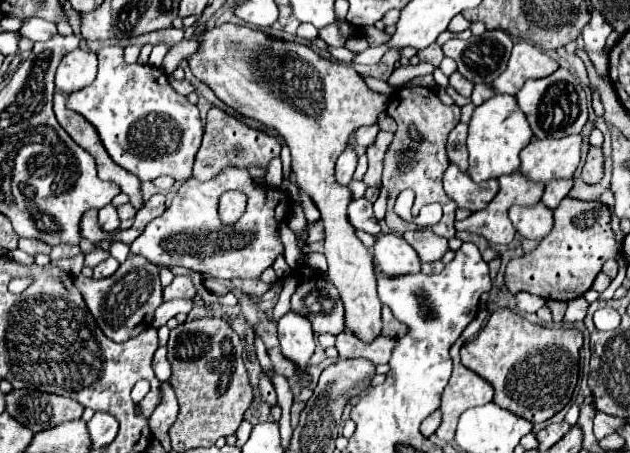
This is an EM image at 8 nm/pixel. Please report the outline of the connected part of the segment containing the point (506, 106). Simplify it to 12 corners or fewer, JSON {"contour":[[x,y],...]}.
{"contour":[[515,97],[475,107],[469,177],[475,183],[519,169],[533,133]]}

